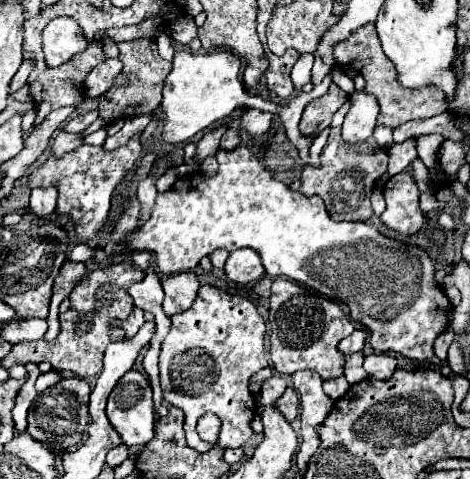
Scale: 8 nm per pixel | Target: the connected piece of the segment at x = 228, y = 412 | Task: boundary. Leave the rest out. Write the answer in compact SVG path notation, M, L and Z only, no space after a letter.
M201 286L193 306L171 318L171 332L163 340L159 370L163 398L185 412L187 444L197 452L213 448L203 442L195 432L197 420L205 412L213 412L221 418L221 434L217 446L241 448L251 436L251 420L257 410L257 402L249 390L249 378L267 368L265 348L265 322L259 316L255 304L243 296L229 294L213 286Z

